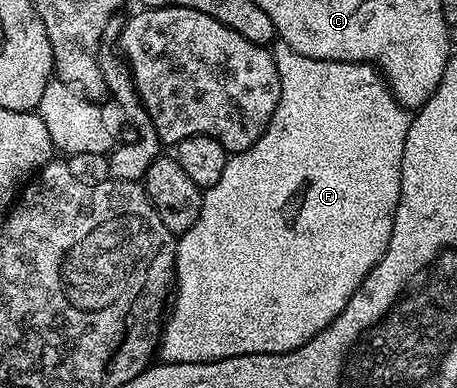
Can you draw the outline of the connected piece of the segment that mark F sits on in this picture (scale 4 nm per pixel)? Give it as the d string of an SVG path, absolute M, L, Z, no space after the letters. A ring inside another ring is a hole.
M280 42L271 49L280 75L280 101L268 123L268 129L246 150L229 155L226 170L214 186L203 189L204 201L198 222L190 230L179 233L176 241L176 274L174 299L162 324L158 356L163 363L210 362L231 356L257 356L275 352L294 352L310 338L314 338L336 315L348 305L348 300L360 288L370 270L386 254L392 237L394 214L400 201L402 182L402 150L410 123L409 109L403 108L388 81L371 64L351 64L345 60L315 60L298 54L286 43Z

